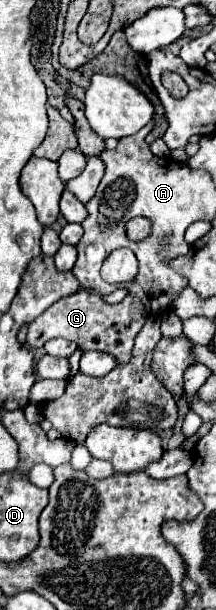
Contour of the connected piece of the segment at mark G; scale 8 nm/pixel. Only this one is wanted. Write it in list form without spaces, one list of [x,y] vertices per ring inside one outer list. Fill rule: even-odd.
[[[80,289],[72,293],[70,297],[56,301],[50,309],[46,309],[28,325],[26,345],[32,349],[38,349],[38,347],[44,347],[44,343],[54,337],[64,337],[64,339],[74,341],[84,351],[94,349],[94,351],[114,353],[118,363],[126,363],[130,359],[134,337],[138,335],[138,329],[142,329],[146,319],[148,319],[148,313],[142,301],[138,301],[138,297],[126,295],[118,305],[108,305],[102,301],[98,293]]]

